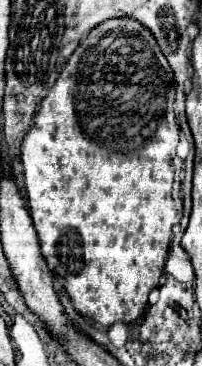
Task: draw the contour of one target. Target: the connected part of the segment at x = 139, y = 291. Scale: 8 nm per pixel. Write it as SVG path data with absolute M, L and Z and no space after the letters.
M111 18L95 26L77 46L77 50L71 54L67 64L63 66L59 78L47 92L47 96L41 100L39 110L33 116L33 126L27 130L23 144L21 144L21 162L25 168L25 188L27 188L27 200L29 200L29 212L35 224L35 230L39 234L41 252L47 260L49 270L59 280L59 284L67 290L67 294L73 300L73 306L83 314L95 318L97 324L109 328L115 322L133 322L139 314L147 308L147 296L149 292L159 286L159 278L163 274L163 266L167 260L167 250L171 242L171 228L181 222L183 202L177 200L177 194L181 190L181 164L183 160L177 156L175 148L179 144L179 126L173 112L175 102L175 78L173 70L161 52L153 32L145 28L141 22L135 22L133 18Z

